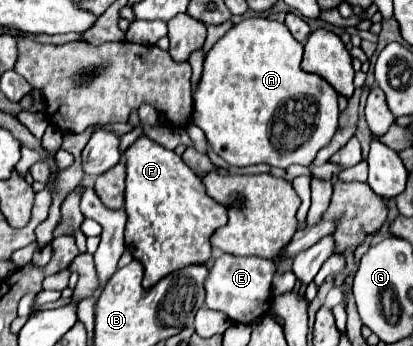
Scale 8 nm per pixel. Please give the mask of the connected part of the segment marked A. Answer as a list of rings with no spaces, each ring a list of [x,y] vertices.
[[[253,16],[235,24],[219,38],[203,60],[203,72],[193,92],[193,122],[205,132],[213,152],[229,166],[253,166],[267,162],[277,168],[291,164],[309,166],[317,152],[327,146],[337,132],[337,92],[313,72],[301,68],[303,44],[293,40],[293,34],[283,22]]]

